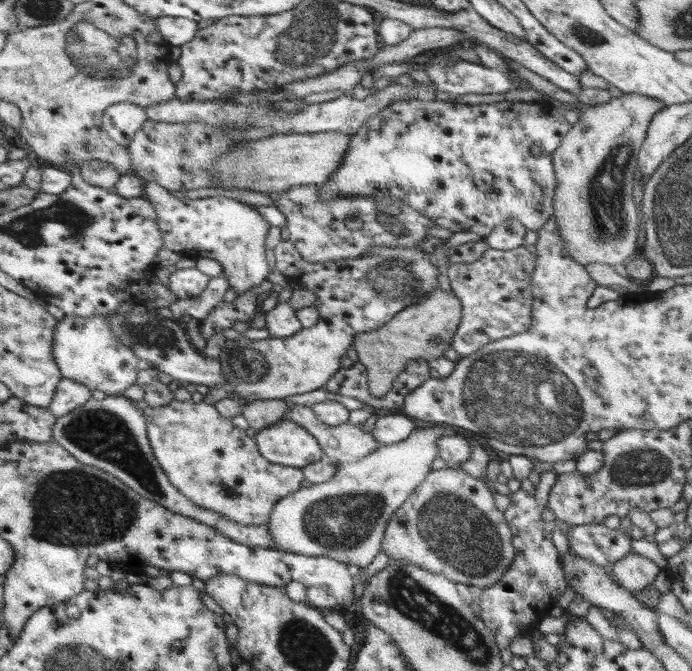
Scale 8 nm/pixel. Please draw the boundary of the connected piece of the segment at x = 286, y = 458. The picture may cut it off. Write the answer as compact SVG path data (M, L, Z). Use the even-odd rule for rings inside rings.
M288 417L259 431L256 439L268 461L291 466L294 472L326 460L326 452L317 436Z

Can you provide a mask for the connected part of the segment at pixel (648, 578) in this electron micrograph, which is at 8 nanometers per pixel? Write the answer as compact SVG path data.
M634 552L625 554L618 562L611 564L611 568L619 586L633 594L646 590L662 570L652 560Z

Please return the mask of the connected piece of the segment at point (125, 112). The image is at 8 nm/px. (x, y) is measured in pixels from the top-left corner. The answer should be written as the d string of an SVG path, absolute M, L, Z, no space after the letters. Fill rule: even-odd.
M122 102L108 108L104 128L114 140L129 150L129 146L134 142L138 131L148 121L150 118L146 107L132 102Z

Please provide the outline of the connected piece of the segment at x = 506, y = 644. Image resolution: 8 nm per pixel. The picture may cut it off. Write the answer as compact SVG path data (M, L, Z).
M555 471L545 472L535 488L535 494L520 489L511 498L509 509L505 512L508 524L515 534L515 545L519 550L511 570L504 575L496 586L482 590L478 596L482 618L488 628L495 633L499 647L510 648L512 640L518 636L531 636L541 622L550 616L550 610L558 604L560 597L568 590L563 561L554 544L551 526L544 522L544 510L551 503L551 493L558 483L559 474Z

